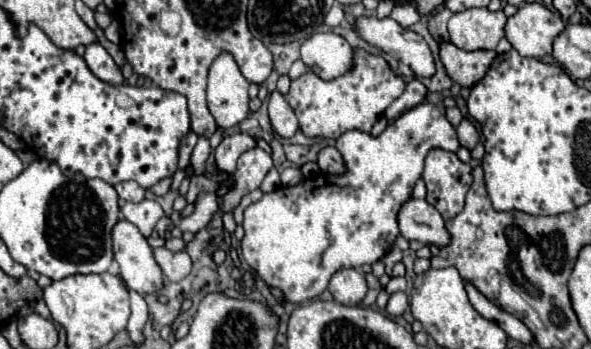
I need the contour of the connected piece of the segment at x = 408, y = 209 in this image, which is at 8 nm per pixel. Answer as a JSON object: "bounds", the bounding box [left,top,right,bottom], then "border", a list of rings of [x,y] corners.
{"bounds":[399,198,451,248],"border":[[[411,198],[403,204],[399,212],[399,232],[407,240],[417,240],[421,244],[433,244],[445,248],[451,240],[451,234],[445,228],[445,220],[435,206],[427,200]]]}

